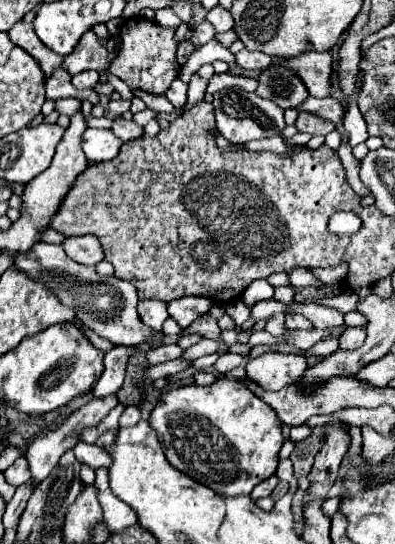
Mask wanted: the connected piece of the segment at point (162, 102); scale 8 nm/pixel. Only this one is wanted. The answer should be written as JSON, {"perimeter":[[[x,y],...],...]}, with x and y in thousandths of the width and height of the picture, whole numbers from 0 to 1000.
{"perimeter":[[[334,167],[334,171],[339,171],[339,178],[354,178],[375,200],[390,200],[405,208],[435,208],[441,204],[441,197],[430,193],[430,186],[415,175],[385,175],[370,167]]]}

